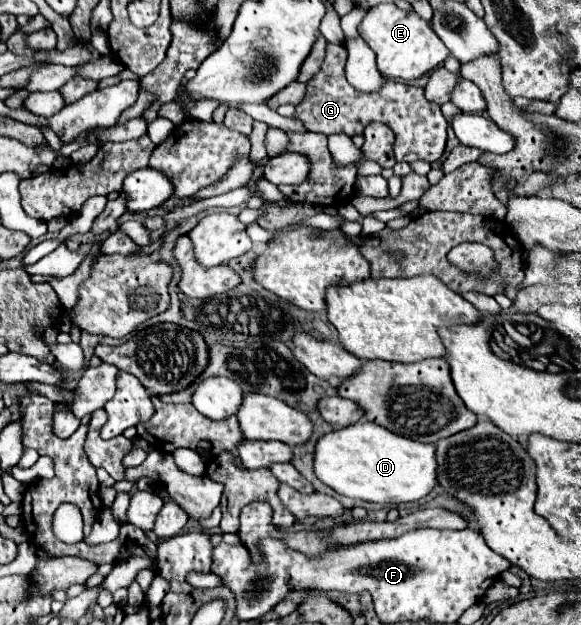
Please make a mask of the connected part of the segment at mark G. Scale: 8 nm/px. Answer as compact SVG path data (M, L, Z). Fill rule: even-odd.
M328 44L326 60L320 72L308 82L306 96L296 106L296 118L300 118L310 132L320 132L320 134L342 132L346 136L354 136L360 134L364 126L370 122L384 122L396 134L394 154L398 162L424 160L432 164L442 158L448 140L446 136L448 122L442 116L440 106L426 100L424 88L388 80L378 92L372 94L356 92L344 78L344 64L346 64L346 48L342 44Z

